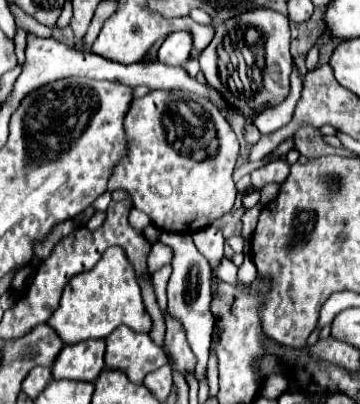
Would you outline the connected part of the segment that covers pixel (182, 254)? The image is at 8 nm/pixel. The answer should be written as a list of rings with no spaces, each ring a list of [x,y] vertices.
[[[163,231],[159,241],[165,245],[173,247],[173,273],[167,285],[167,295],[169,295],[169,313],[175,317],[185,333],[187,333],[187,343],[191,345],[195,357],[197,357],[197,369],[195,377],[201,379],[205,369],[207,369],[207,357],[209,357],[209,345],[211,345],[211,331],[213,331],[213,313],[211,313],[211,269],[205,257],[197,251],[191,235],[187,233],[167,233]]]

